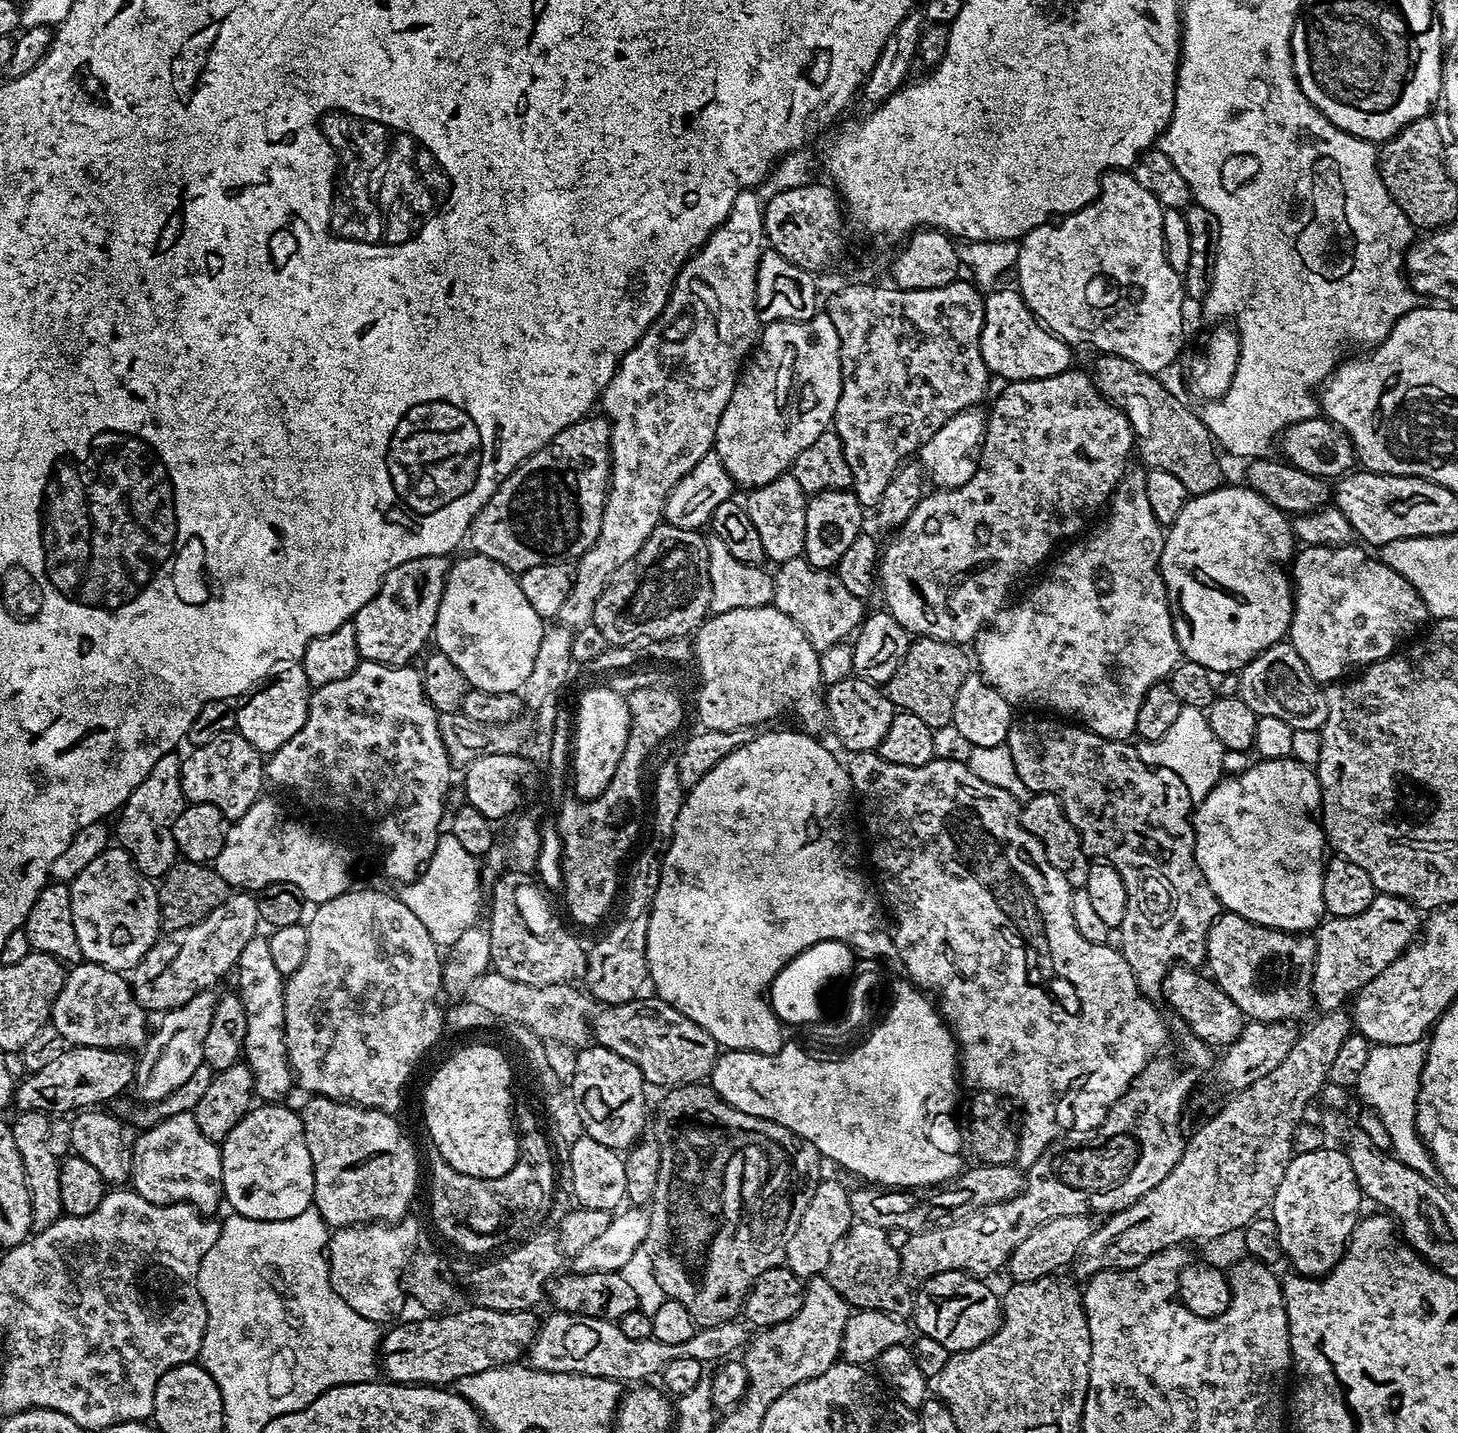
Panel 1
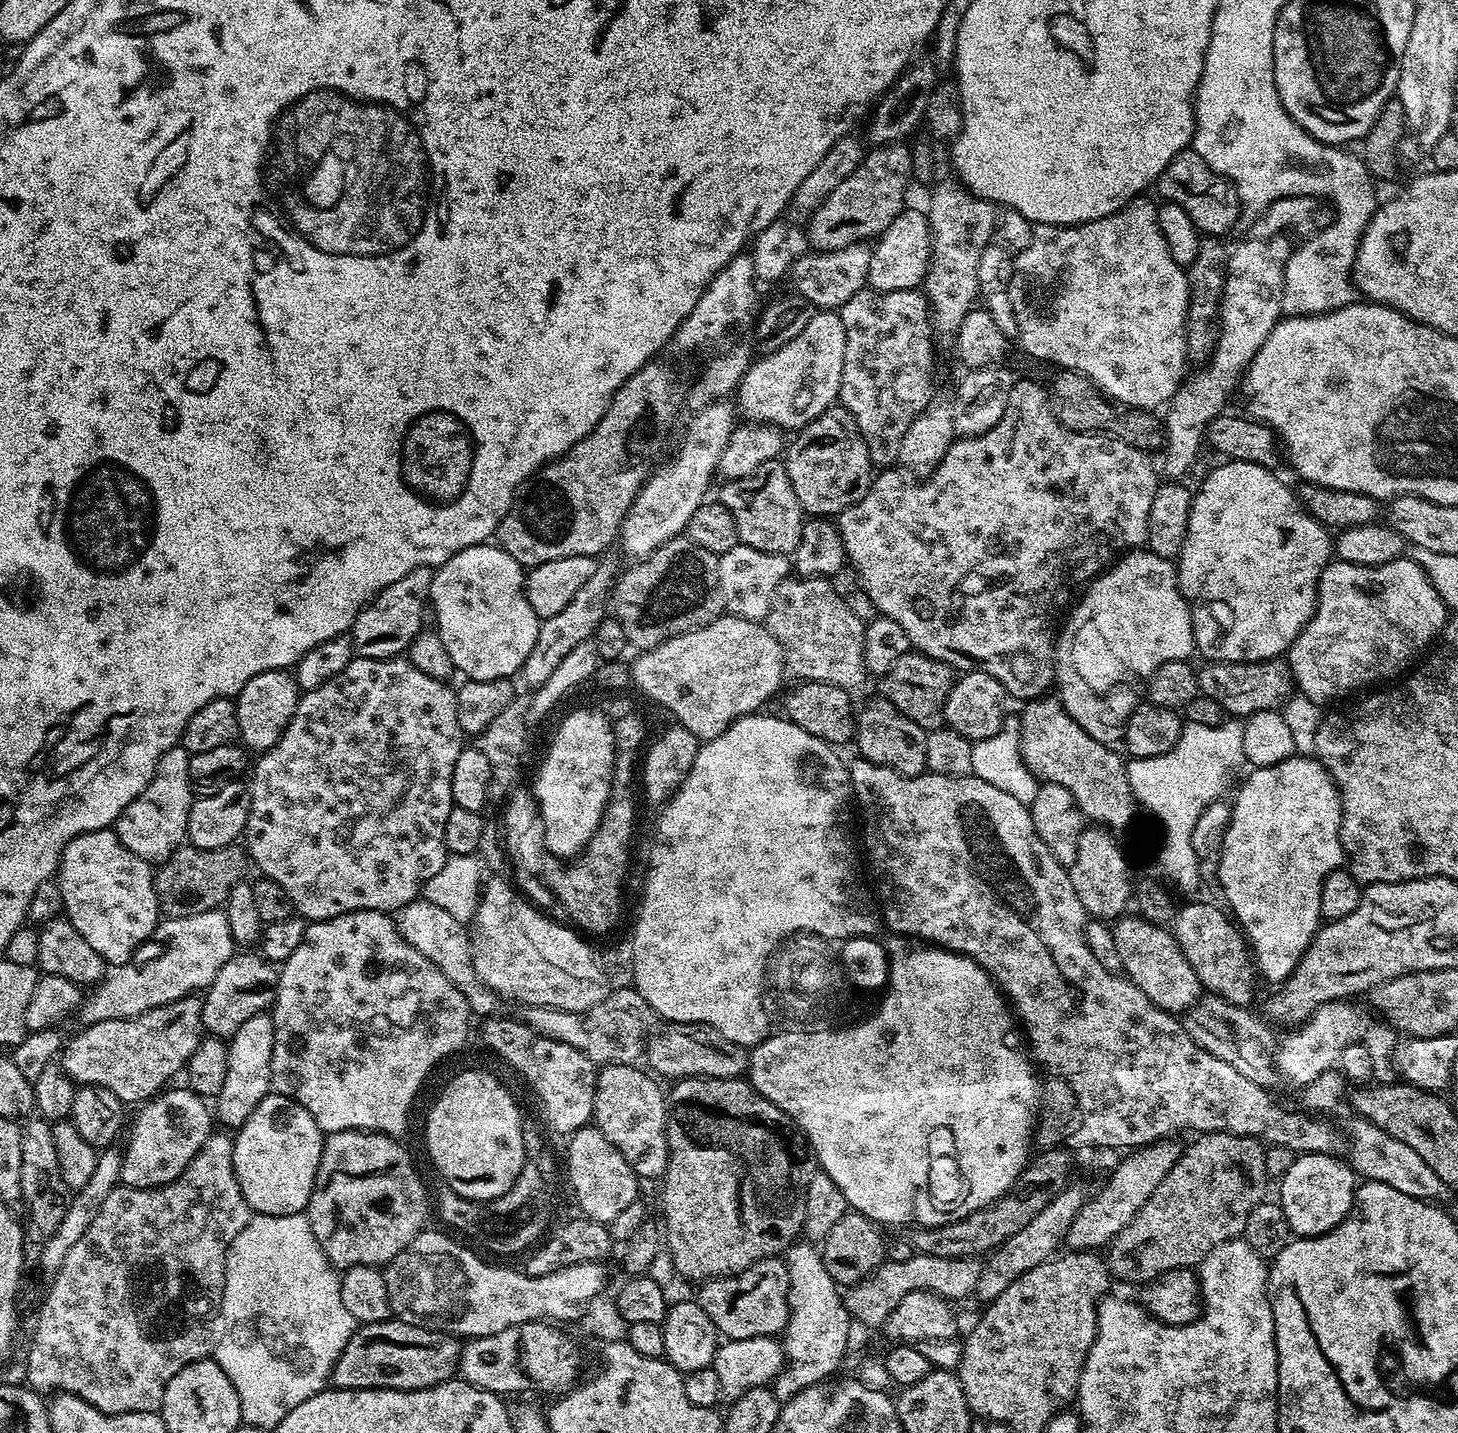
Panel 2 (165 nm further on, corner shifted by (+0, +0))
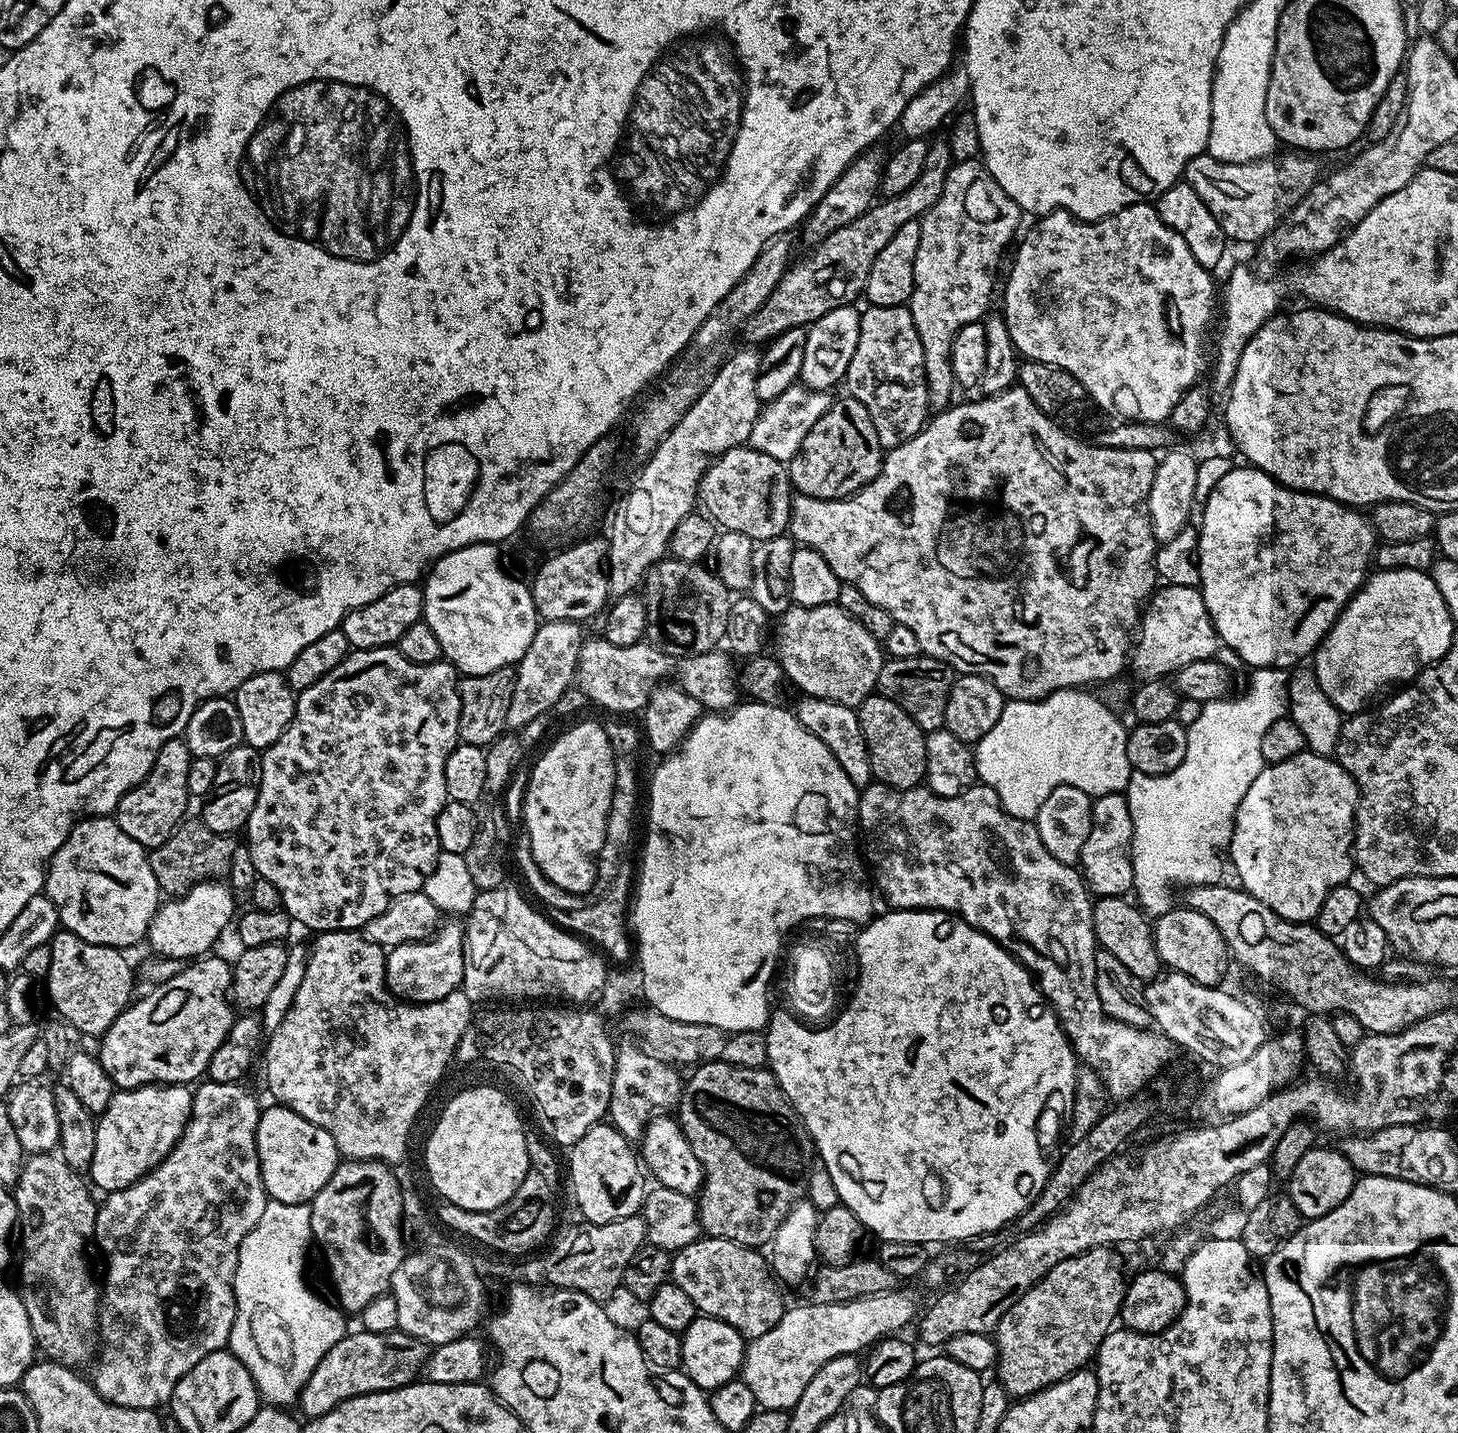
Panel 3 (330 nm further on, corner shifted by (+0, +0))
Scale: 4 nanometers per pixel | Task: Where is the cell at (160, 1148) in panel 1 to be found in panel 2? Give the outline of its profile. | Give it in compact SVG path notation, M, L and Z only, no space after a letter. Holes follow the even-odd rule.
M187 1086L171 1088L147 1101L133 1120L131 1117L126 1128L128 1148L123 1149L121 1185L151 1190L174 1182L213 1135L214 1116L209 1105L207 1108L207 1103Z

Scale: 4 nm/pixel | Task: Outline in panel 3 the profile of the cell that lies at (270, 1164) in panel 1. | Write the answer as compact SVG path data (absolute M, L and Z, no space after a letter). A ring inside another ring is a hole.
M271 1107L261 1111L256 1131L260 1177L268 1191L268 1199L287 1204L308 1204L318 1190L330 1182L330 1174L334 1174L336 1165L341 1163L341 1154L334 1138L330 1138L322 1126L306 1122L302 1114L294 1114L289 1108Z

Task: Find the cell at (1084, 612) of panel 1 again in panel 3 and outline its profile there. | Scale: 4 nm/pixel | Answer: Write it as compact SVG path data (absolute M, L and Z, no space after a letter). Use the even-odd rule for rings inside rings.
M1164 584L1153 591L1138 621L1140 641L1135 641L1134 651L1130 656L1131 667L1136 667L1140 678L1168 678L1182 666L1190 666L1190 662L1211 660L1217 655L1216 648L1221 647L1220 637L1210 622L1210 612L1206 610L1206 602L1202 598L1199 587L1174 586Z

